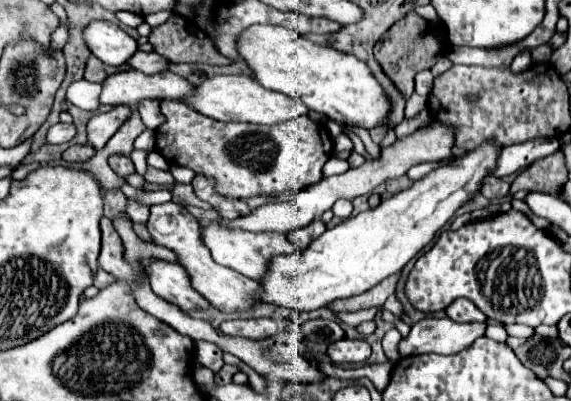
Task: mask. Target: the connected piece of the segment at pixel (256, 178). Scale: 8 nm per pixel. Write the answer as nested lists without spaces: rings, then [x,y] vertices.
[[[161,100],[161,114],[165,122],[155,130],[157,144],[155,150],[169,162],[177,166],[187,166],[195,174],[205,174],[215,180],[215,190],[225,198],[251,198],[261,194],[291,194],[323,178],[323,164],[333,154],[333,138],[327,128],[311,122],[307,116],[299,116],[289,124],[259,126],[245,122],[219,122],[209,116],[199,114],[191,106],[175,100]]]

